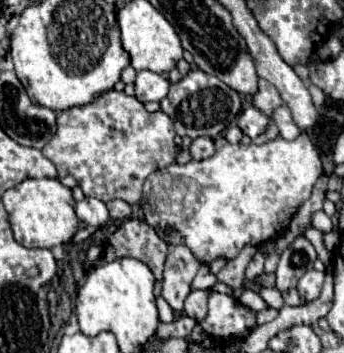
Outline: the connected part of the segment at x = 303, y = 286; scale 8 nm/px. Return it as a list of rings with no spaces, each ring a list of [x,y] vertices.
[[[317,269],[307,271],[307,273],[299,279],[299,283],[297,283],[299,295],[301,295],[305,301],[313,301],[313,299],[321,293],[323,279],[325,279],[325,273],[323,273],[323,271],[317,271]]]

